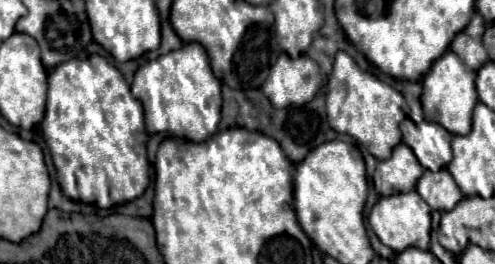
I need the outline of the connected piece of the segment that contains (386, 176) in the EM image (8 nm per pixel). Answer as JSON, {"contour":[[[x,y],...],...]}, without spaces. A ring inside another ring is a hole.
{"contour":[[[398,144],[392,150],[392,156],[378,164],[372,181],[381,196],[389,196],[414,190],[422,172],[424,168],[416,162],[412,150],[404,144]]]}

